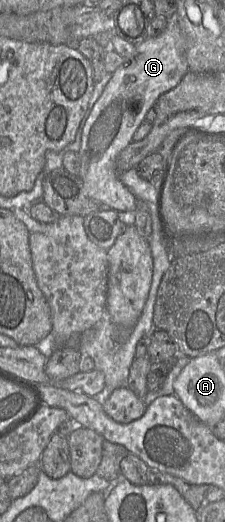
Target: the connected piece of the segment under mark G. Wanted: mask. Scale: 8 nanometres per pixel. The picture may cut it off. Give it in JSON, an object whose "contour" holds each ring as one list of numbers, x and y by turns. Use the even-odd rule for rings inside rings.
{"contour":[[168,20,165,30,157,37,135,45,136,51,119,66,88,116,78,151,79,177,87,195,104,208,124,215,132,214,137,199,120,181,115,171,117,155,132,142,134,132,145,120,148,110,159,96,176,87,189,72,185,56,185,41,175,20]]}

